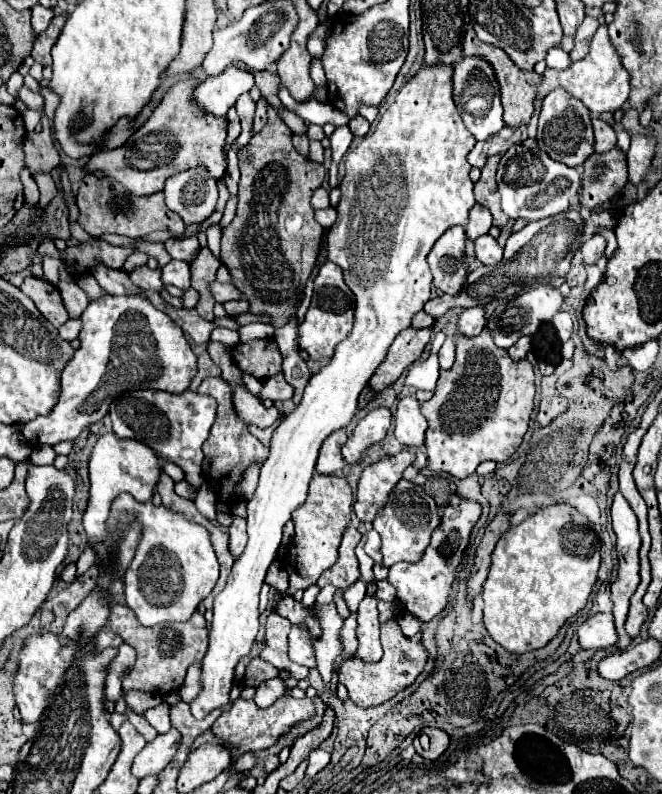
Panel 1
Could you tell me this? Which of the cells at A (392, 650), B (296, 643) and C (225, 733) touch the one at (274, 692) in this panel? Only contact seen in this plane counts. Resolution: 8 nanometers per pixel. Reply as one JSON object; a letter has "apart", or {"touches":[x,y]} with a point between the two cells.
{"A":"apart","B":"apart","C":{"touches":[267,706]}}

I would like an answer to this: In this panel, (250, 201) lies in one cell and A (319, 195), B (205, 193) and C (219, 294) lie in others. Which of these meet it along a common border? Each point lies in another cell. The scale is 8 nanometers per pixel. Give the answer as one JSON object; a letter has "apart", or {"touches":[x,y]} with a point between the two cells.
{"A":{"touches":[311,198]},"B":"apart","C":{"touches":[238,290]}}

